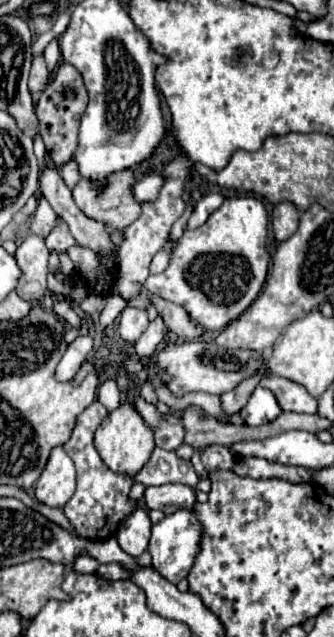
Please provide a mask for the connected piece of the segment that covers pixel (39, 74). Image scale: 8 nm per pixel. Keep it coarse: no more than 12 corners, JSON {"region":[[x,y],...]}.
{"region":[[44,55],[32,59],[30,93],[44,91],[50,71]]}

